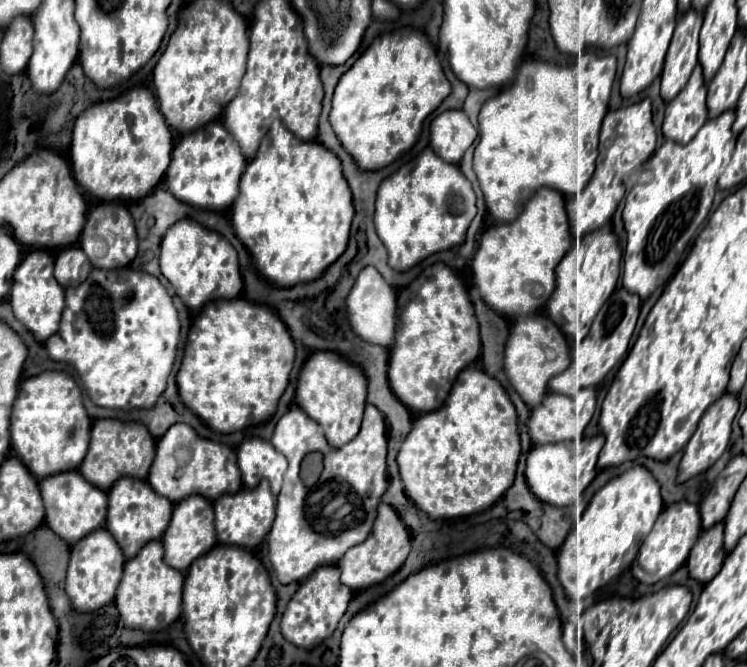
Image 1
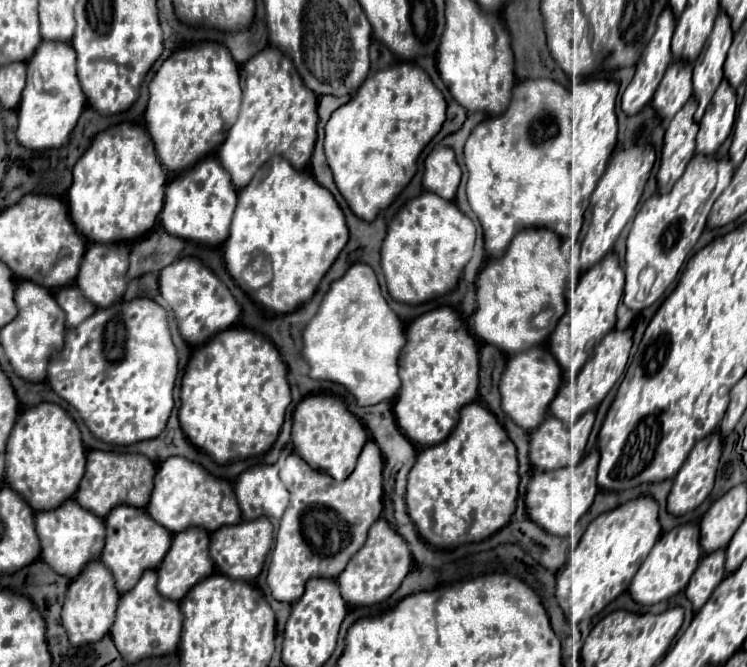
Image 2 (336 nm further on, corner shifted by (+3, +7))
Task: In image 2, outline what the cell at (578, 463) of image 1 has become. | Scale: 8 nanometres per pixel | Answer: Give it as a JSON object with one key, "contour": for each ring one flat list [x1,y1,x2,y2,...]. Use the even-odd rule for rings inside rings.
{"contour":[[592,451,588,457,584,457,582,463,576,467,564,467,556,471,536,471,530,479,528,493,526,493,526,511,528,517,546,533,554,533,553,539,566,537,568,539,568,552,572,547,571,542,579,543,582,532,572,532,580,517,590,509,596,493,598,493,598,483,596,483,596,469,598,469,600,455]]}

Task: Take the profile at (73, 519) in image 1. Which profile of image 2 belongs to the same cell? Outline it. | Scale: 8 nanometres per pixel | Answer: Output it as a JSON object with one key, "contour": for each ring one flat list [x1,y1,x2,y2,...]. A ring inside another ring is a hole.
{"contour":[[68,499,64,505,52,511,42,511,36,513,36,529,38,529,38,539,42,541,42,559,54,569,54,573,74,579,82,569,100,557,102,545,106,539,106,527,100,517,94,513,82,509,74,499]]}

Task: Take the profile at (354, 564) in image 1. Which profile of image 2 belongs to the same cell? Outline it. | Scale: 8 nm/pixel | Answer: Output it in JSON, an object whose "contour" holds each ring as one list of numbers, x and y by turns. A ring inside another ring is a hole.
{"contour":[[380,517,370,527,364,547,350,559,348,567,340,573,338,577,340,593,344,601,350,605,368,607,382,603,400,587,402,579,410,573,410,569,412,569,412,555,406,541,402,541,402,537,386,523,386,519]]}

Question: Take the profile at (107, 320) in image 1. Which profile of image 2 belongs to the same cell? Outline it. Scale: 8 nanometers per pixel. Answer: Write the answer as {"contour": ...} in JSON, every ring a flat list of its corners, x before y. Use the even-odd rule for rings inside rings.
{"contour":[[134,299,130,303,120,301,120,303,112,305,112,307,96,309,96,313,92,317,88,317,80,327,66,331,62,353,58,353,48,365,48,383,50,383,52,391,58,393,62,399,66,399,80,413,82,421,86,423,86,427,90,429,90,433,96,439,100,439,100,441,104,441,108,445,122,445,122,447,138,443,138,441,148,441,148,439,160,437,160,433,166,427,166,421,168,421,168,417,172,413,172,407,174,407,174,381,176,381,176,375,178,375,178,355,176,355,176,347,174,347,174,343,170,339,166,311,158,303,154,303,152,299]]}

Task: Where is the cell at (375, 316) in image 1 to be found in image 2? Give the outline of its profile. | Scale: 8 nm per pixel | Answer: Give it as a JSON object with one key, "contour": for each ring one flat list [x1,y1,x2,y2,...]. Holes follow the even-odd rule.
{"contour":[[364,263,352,265,344,277,330,285,330,291,324,295,318,313,308,321,302,331,302,357,310,365,310,379,316,381,332,381,336,385,346,387,346,391,354,397,358,407,378,405,378,401,392,401,400,389,398,377,398,355,406,343,404,337,404,323,396,317,396,313,388,307,386,299,382,297,378,279,372,267]]}

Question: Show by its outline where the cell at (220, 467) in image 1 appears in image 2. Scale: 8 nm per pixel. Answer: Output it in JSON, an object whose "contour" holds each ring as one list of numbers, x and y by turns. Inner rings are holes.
{"contour":[[170,457,164,461,164,465,160,465,154,479,152,499,146,511,156,523,166,527,172,535,190,527,202,527,208,533,212,533,222,525,238,525,242,519,232,485,224,479,212,477,200,465,184,457]]}

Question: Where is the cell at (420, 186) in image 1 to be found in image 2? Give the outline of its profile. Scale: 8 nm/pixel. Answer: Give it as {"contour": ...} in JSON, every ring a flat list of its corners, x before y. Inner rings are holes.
{"contour":[[428,191,408,201,388,225,388,235,382,243,382,269,384,269,390,297,400,303,422,305,422,303,432,301,434,297,448,295,450,291,454,291,464,267,472,259,474,239,476,239,476,227,472,219,464,215,452,201,446,201]]}

